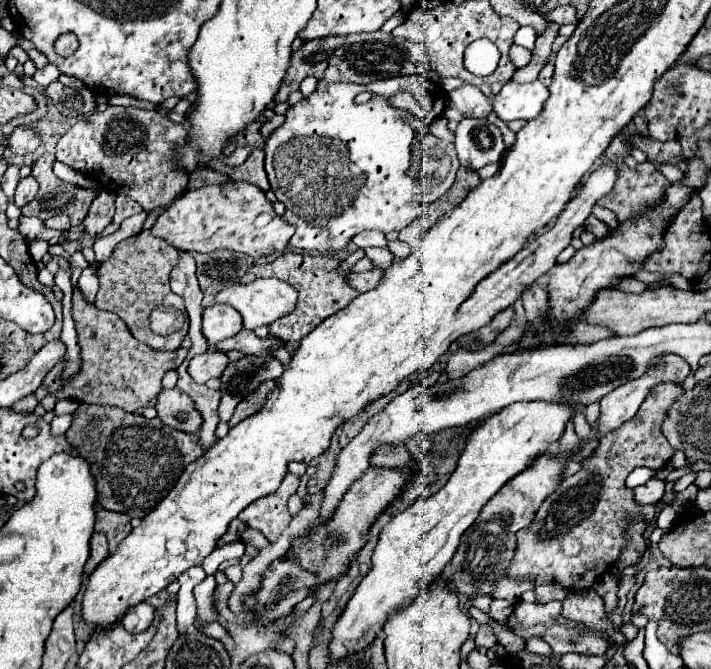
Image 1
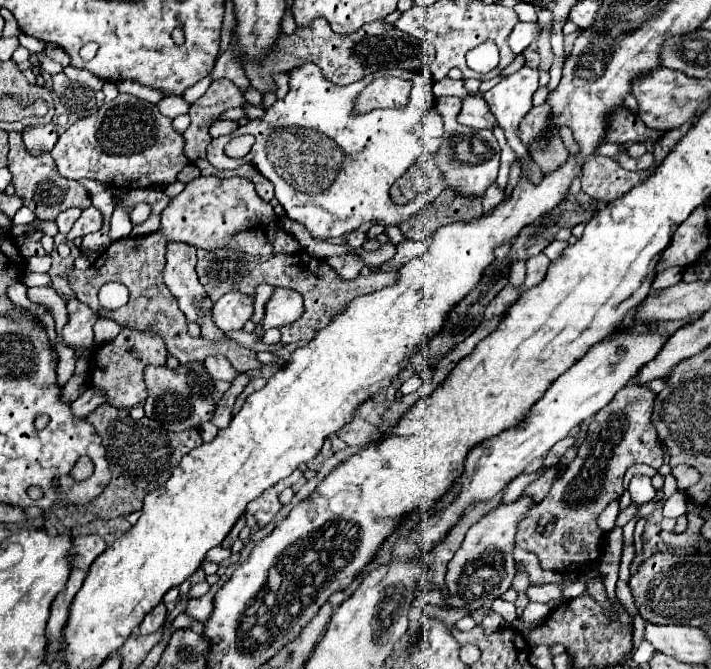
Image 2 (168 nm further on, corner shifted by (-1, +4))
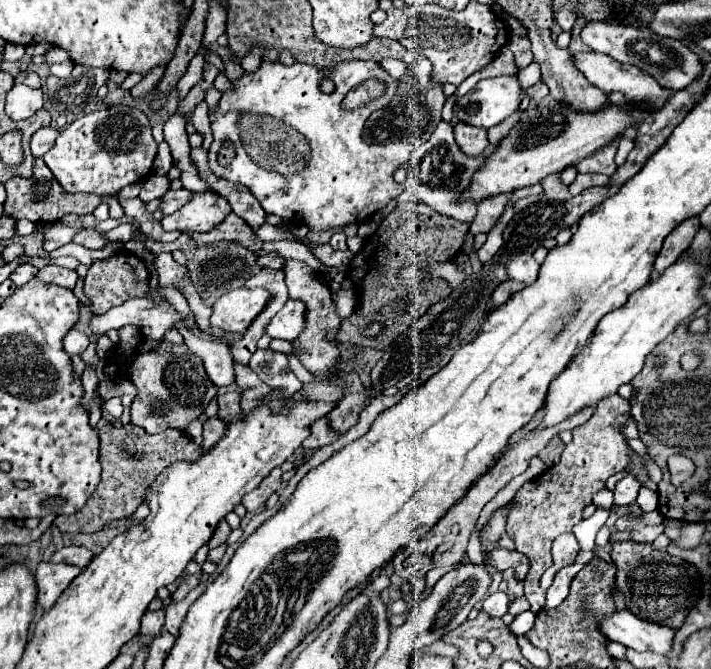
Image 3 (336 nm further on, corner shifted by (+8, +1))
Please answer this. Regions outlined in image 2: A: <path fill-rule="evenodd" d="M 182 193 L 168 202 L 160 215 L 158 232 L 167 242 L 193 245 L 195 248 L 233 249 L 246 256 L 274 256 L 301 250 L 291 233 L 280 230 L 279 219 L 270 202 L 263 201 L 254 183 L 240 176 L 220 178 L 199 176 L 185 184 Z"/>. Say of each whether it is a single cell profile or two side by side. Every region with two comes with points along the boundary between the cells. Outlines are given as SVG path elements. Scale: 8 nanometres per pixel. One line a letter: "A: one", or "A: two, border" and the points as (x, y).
A: one

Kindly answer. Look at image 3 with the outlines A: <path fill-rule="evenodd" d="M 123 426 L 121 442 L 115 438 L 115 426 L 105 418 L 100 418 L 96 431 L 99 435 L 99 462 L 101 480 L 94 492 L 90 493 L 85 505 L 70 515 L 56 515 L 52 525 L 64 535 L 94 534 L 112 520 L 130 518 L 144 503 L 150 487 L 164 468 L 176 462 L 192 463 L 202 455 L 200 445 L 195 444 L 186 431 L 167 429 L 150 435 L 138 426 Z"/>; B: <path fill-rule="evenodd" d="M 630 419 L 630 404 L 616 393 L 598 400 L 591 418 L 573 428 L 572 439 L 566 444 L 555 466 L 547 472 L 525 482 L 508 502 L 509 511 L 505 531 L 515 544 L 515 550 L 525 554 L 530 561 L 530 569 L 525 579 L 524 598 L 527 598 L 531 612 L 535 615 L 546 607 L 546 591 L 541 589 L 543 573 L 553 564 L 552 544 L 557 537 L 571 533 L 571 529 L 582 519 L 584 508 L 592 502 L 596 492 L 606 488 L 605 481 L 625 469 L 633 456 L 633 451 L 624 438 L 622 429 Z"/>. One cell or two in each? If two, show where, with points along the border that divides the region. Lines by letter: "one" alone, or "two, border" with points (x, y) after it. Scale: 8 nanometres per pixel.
A: one
B: one

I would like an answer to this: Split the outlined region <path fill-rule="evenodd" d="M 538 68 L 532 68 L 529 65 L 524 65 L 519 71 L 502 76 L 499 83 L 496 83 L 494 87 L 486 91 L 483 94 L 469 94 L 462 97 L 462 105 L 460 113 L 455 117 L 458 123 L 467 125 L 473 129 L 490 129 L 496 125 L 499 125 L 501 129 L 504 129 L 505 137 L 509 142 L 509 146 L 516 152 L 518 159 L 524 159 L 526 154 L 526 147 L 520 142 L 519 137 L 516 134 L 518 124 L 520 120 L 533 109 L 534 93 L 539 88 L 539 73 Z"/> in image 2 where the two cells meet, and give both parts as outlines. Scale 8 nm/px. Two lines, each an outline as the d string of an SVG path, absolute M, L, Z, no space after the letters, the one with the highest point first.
M524 65L519 71L507 75L507 77L502 76L499 83L496 83L494 87L482 94L483 99L488 103L490 112L494 115L497 125L499 125L501 129L504 129L503 131L505 132L509 146L516 152L518 159L524 159L526 147L520 142L516 130L518 124L520 124L520 120L533 109L533 96L539 88L538 71L538 68Z
M469 94L462 97L461 109L455 117L458 123L467 125L473 129L490 129L497 125L494 115L490 112L488 103L482 94Z

